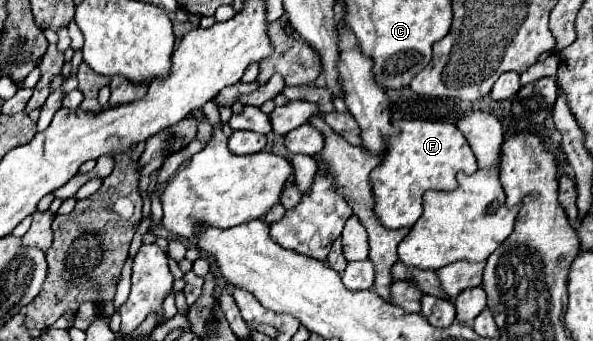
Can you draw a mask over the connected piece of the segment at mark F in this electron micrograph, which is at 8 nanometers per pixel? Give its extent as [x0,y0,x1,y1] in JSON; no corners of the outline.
[370,119,476,229]

